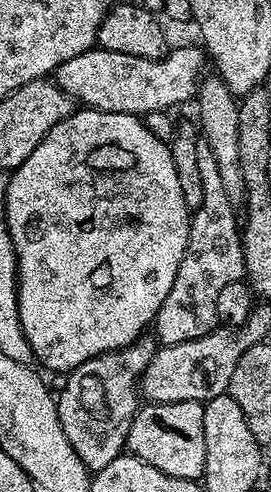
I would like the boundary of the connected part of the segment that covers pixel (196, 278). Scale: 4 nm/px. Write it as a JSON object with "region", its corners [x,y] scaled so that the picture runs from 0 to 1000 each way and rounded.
{"region":[[[742,276],[723,289],[723,331],[742,343],[742,419],[701,433],[705,465],[690,478],[683,516],[668,524],[668,541],[653,541],[653,565],[638,565],[638,583],[624,598],[609,598],[609,614],[594,614],[594,630],[579,630],[565,652],[565,683],[590,701],[664,699],[742,687],[756,679],[793,673],[808,659],[801,646],[801,604],[845,573],[897,569],[897,482],[889,478],[889,447],[875,437],[875,419],[830,394],[830,370],[815,370],[815,346],[801,346],[801,331],[786,309],[760,285]]]}

